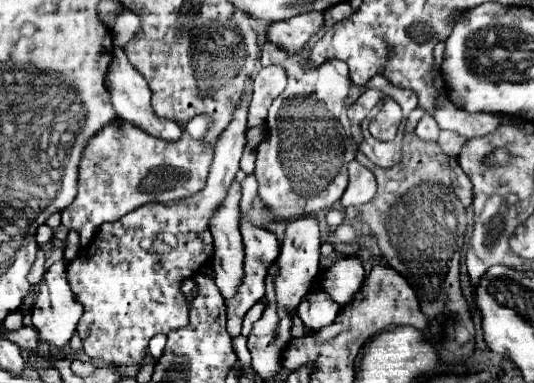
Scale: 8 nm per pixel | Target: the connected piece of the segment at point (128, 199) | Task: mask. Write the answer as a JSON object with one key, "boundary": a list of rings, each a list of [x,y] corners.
{"boundary":[[[119,119],[111,121],[99,133],[95,133],[83,149],[83,157],[79,165],[79,193],[75,201],[67,209],[63,209],[63,225],[67,229],[75,229],[81,235],[81,245],[89,245],[93,241],[97,227],[105,221],[117,221],[129,211],[151,201],[167,203],[167,201],[190,197],[201,191],[206,185],[211,159],[213,159],[213,149],[207,147],[203,141],[189,137],[187,131],[183,131],[183,137],[179,141],[156,142],[153,136],[129,122],[120,123]]]}

